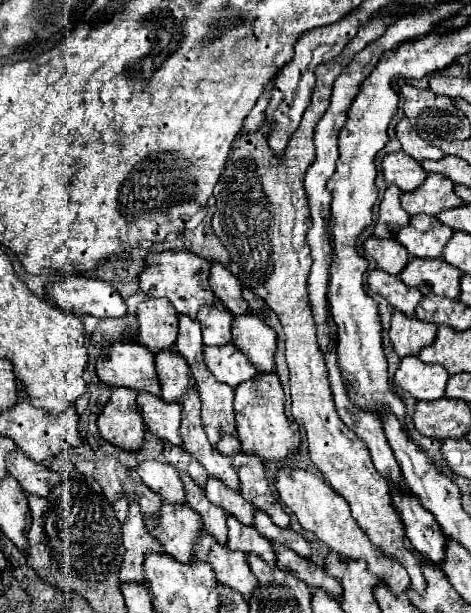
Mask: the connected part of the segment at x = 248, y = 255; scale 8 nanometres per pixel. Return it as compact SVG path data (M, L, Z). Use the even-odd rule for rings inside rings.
M376 17L376 19L372 19L370 25L360 27L358 35L346 45L342 55L338 55L336 59L316 67L316 87L314 87L314 93L312 93L312 101L310 101L310 105L306 107L306 111L302 115L300 127L290 137L286 153L284 153L282 159L276 159L274 153L268 147L268 141L266 141L268 131L270 131L270 123L268 121L264 121L262 127L254 135L246 135L246 137L240 139L240 147L234 151L232 167L226 167L226 173L220 177L220 181L218 181L216 189L214 189L216 213L214 213L214 219L212 219L212 227L214 227L214 233L218 235L218 239L228 249L232 265L236 265L236 277L240 279L240 283L244 287L248 287L254 295L264 299L266 305L280 317L280 325L282 325L282 329L286 333L286 363L288 363L288 369L290 369L292 417L296 421L304 423L306 437L308 437L310 459L322 471L322 475L328 479L330 487L350 503L352 517L368 533L370 541L384 553L384 557L392 557L394 561L400 561L400 565L404 565L408 575L410 575L412 587L418 593L424 593L426 581L424 581L424 575L420 571L418 559L414 557L414 553L410 549L410 543L404 537L404 525L400 525L400 517L392 509L388 479L380 477L380 473L376 473L376 467L372 465L368 447L344 425L344 421L340 421L340 417L336 413L336 407L332 405L332 391L330 391L330 385L328 385L328 371L326 371L326 365L324 365L324 353L320 351L320 345L318 345L318 339L316 339L316 325L314 325L314 317L312 317L312 305L308 301L308 283L306 283L306 279L308 279L310 267L306 267L306 271L304 271L304 265L312 265L310 247L306 243L306 233L308 233L312 221L310 221L310 209L308 209L308 195L306 195L306 189L304 189L304 175L306 175L306 169L314 161L314 143L312 143L314 127L316 127L316 123L320 121L320 117L324 115L324 111L330 105L334 79L352 61L352 57L360 49L364 49L368 43L376 41L392 21L396 21L396 19L392 19L392 17Z

